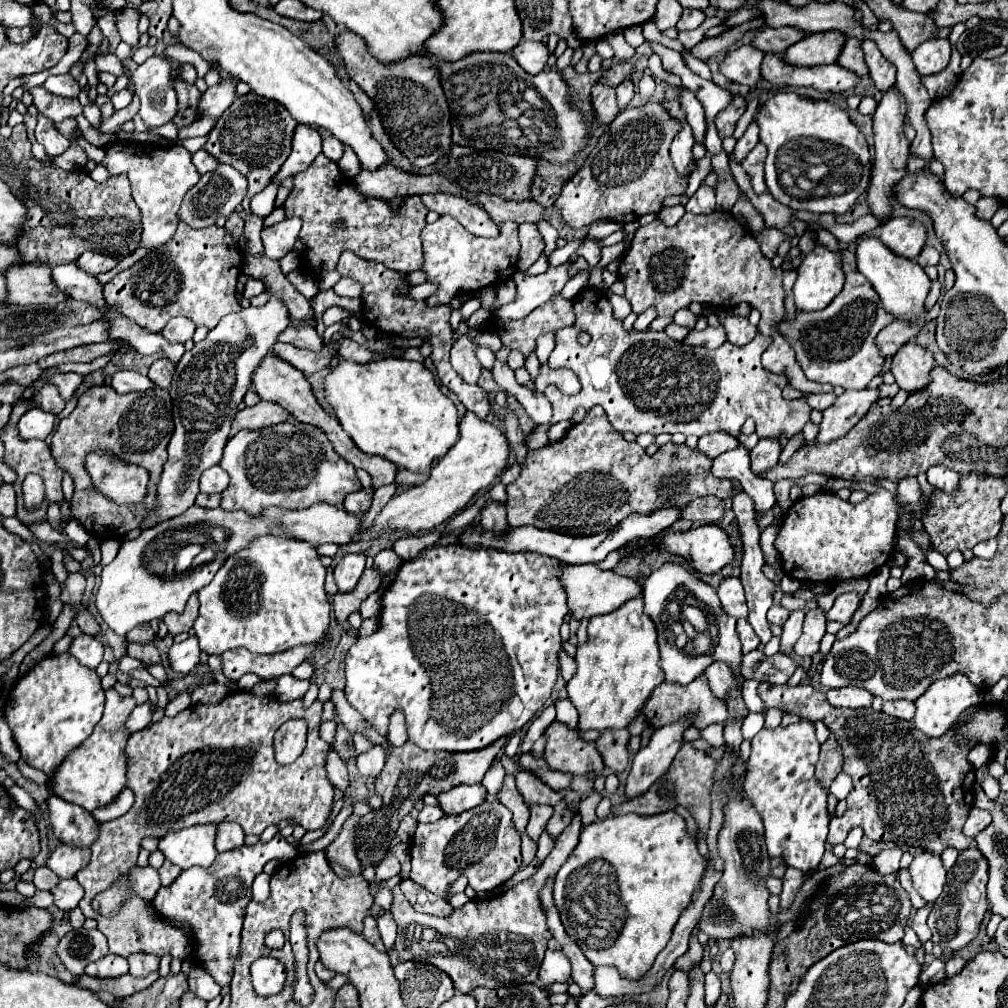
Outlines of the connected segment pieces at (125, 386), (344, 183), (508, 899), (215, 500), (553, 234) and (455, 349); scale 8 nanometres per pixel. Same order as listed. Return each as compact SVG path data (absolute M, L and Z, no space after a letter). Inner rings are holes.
M122 370L116 372L110 380L110 386L120 392L120 394L128 394L128 392L144 392L144 390L152 390L156 388L156 384L148 378L142 376L138 372L130 372L130 370Z
M318 154L304 172L294 176L294 188L284 206L286 216L300 216L304 220L300 240L306 246L304 264L312 274L333 271L344 250L352 250L364 260L382 262L392 270L422 270L420 232L426 226L428 208L418 196L404 198L398 210L392 210L388 202L358 194L356 186L338 172L336 162Z
M574 814L572 824L556 836L552 852L532 878L516 884L514 888L494 898L470 900L446 918L424 916L412 910L412 904L404 898L400 886L394 886L390 914L398 924L396 950L400 960L420 960L436 964L452 978L454 988L464 994L470 994L476 986L500 988L536 982L540 962L546 952L546 944L552 938L546 926L546 914L542 910L538 894L544 888L544 884L556 876L562 862L568 860L568 856L576 848L580 830L580 816ZM424 928L432 928L436 932L422 932Z
M199 493L196 498L195 504L202 506L204 508L218 508L220 507L221 499L222 499L221 493L215 493L212 495Z
M538 222L540 224L540 234L544 234L544 242L546 242L546 248L544 248L544 254L546 258L550 260L554 248L556 248L556 240L558 240L558 232L556 228L552 228L548 222Z
M464 334L454 342L450 352L452 368L468 384L476 384L481 375L482 365L476 358L476 350L478 350L478 344L468 334Z

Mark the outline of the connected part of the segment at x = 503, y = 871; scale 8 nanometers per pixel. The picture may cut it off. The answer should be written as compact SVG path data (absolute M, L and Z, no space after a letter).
M484 802L462 814L444 816L434 824L418 824L410 844L410 878L444 896L444 890L458 876L466 876L476 892L490 892L508 880L520 866L520 836L512 824L512 812L500 802Z

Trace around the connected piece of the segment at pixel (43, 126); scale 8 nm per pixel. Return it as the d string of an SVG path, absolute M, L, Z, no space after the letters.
M38 114L38 126L36 126L36 140L46 148L48 156L56 156L62 154L70 148L70 140L64 138L58 130L56 124L50 118L44 118L42 114Z

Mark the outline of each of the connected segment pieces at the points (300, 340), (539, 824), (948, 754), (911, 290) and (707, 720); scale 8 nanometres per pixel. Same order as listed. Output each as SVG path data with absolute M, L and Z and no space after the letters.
M288 326L284 336L278 338L278 342L288 342L298 348L312 350L312 352L322 352L322 348L324 348L324 340L316 334L314 328L290 328Z
M532 804L528 806L530 808L530 822L528 822L528 828L526 828L526 834L532 838L532 840L538 840L538 836L542 834L542 830L546 828L546 822L550 820L552 816L552 806L544 806L544 804Z
M762 682L758 686L758 694L764 700L766 708L780 708L784 712L794 712L806 720L822 720L832 734L836 734L838 744L844 752L844 772L852 776L854 786L848 794L848 808L840 818L832 818L830 822L830 844L842 844L848 832L856 826L864 830L864 834L872 840L882 842L896 842L914 848L922 848L930 854L942 854L946 848L966 850L972 840L962 834L962 826L974 802L974 768L966 764L966 744L956 744L952 732L944 734L944 738L928 738L924 732L916 730L912 722L892 718L884 712L876 712L872 708L862 710L844 710L832 708L824 698L824 692L816 690L814 686L776 686L770 682Z
M866 238L856 246L856 264L858 270L870 280L874 290L880 294L880 300L896 320L916 322L916 318L926 314L926 296L930 292L930 278L920 268L918 262L892 254L878 238Z
M700 674L700 676L694 678L694 682L690 682L686 686L668 684L668 682L656 686L648 704L644 706L644 716L646 716L646 720L652 728L662 728L668 722L678 722L678 720L684 720L684 718L692 718L692 726L702 730L710 724L722 724L724 726L728 722L728 704L720 702L712 694L706 674Z

